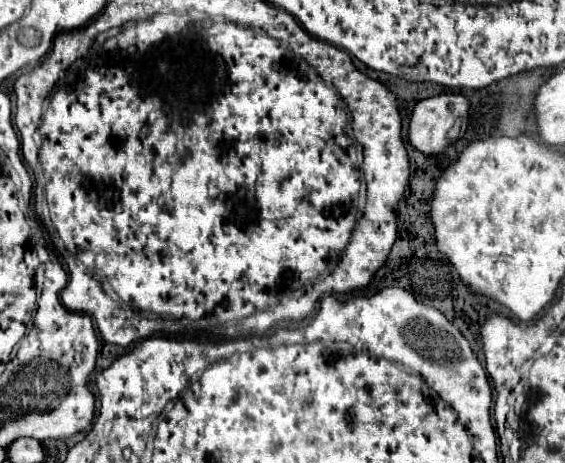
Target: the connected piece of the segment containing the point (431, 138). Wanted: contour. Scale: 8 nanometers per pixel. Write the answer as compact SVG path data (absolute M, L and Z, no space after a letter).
M441 93L429 99L423 99L415 105L413 115L411 115L411 125L409 125L409 143L417 151L425 155L437 155L441 153L449 143L455 139L463 137L469 121L469 99L461 93Z

